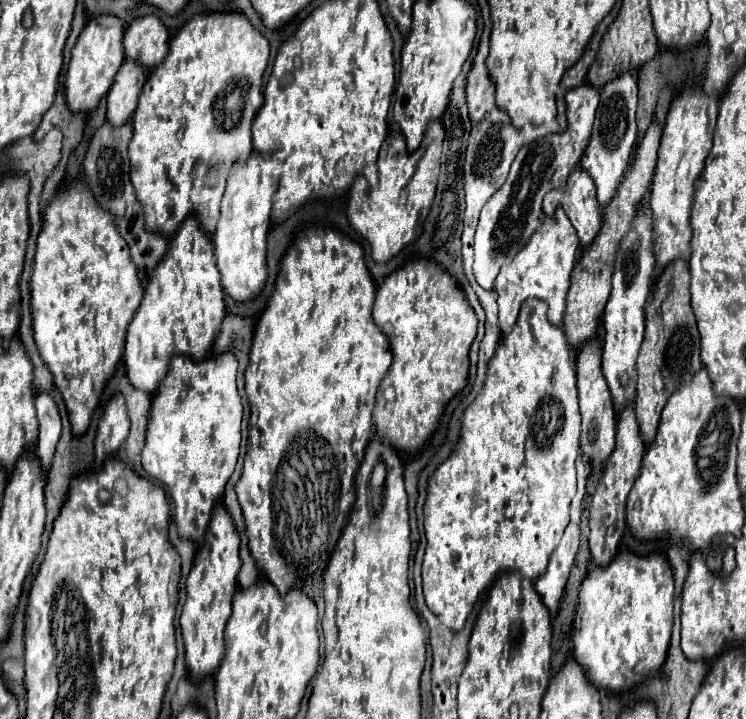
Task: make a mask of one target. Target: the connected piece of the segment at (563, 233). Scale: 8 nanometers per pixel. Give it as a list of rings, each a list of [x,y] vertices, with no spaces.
[[[559,207],[555,217],[543,217],[541,227],[533,233],[529,243],[503,267],[495,281],[495,291],[499,295],[499,327],[503,335],[509,335],[517,315],[519,307],[525,299],[539,297],[549,303],[549,321],[557,327],[563,327],[563,315],[565,315],[565,301],[567,291],[571,285],[571,271],[575,267],[579,255],[579,237],[571,221],[567,219],[565,211]]]

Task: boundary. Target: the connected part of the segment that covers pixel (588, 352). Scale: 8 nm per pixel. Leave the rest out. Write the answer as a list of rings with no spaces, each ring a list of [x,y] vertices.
[[[591,339],[577,355],[577,387],[579,387],[579,405],[583,415],[581,431],[581,451],[593,465],[603,465],[615,447],[615,409],[609,395],[607,381],[601,373],[601,341]]]

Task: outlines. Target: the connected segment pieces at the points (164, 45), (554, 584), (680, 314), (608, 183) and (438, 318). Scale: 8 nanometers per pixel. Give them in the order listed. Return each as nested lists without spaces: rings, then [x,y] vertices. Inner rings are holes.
[[[147,15],[135,19],[123,37],[125,55],[131,61],[137,61],[145,69],[157,67],[169,49],[169,33],[159,17]]]
[[[579,457],[577,459],[577,495],[575,495],[573,507],[571,507],[571,521],[565,529],[565,535],[563,535],[559,547],[555,549],[555,553],[549,561],[547,573],[537,577],[537,581],[535,581],[535,589],[541,595],[545,607],[549,609],[549,613],[553,617],[557,615],[559,601],[565,591],[565,583],[569,579],[571,565],[579,551],[579,523],[581,523],[583,497],[585,497],[585,485],[587,485],[589,473],[591,473],[591,465],[585,463],[583,457]]]
[[[677,259],[667,271],[659,277],[653,297],[645,309],[645,341],[641,345],[639,361],[637,361],[637,399],[635,399],[635,415],[641,427],[641,437],[649,445],[655,439],[661,411],[671,393],[675,393],[681,385],[689,383],[695,373],[701,369],[699,359],[699,331],[691,309],[689,297],[689,267],[683,259]]]
[[[625,73],[619,79],[609,81],[601,89],[601,103],[593,125],[593,137],[589,141],[589,149],[585,149],[585,157],[581,159],[583,171],[587,171],[597,185],[597,201],[601,209],[605,209],[609,201],[615,197],[617,187],[623,181],[623,173],[629,167],[637,141],[635,111],[637,111],[637,81],[633,75]]]
[[[419,259],[389,275],[385,283],[379,285],[373,305],[373,321],[387,335],[393,349],[393,365],[377,393],[377,405],[373,411],[375,429],[379,437],[397,451],[417,453],[437,431],[447,403],[467,385],[469,347],[477,333],[477,315],[469,307],[457,281],[441,265]]]

